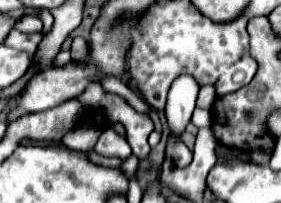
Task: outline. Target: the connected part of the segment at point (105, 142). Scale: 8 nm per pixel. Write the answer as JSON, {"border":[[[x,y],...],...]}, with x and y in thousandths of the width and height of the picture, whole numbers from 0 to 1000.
{"border":[[[370,635],[356,655],[335,744],[370,773],[427,773],[427,783],[456,783],[470,764],[456,695],[441,675],[427,675],[420,655],[406,655],[399,635]]]}

